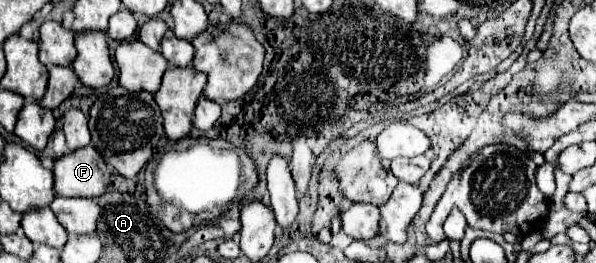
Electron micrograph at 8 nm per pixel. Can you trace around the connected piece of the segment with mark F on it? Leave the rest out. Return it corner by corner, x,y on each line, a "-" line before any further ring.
92,146
78,148
70,154
60,156
54,162
54,190
56,196
82,196
98,198
106,192
110,182
110,172
106,162

